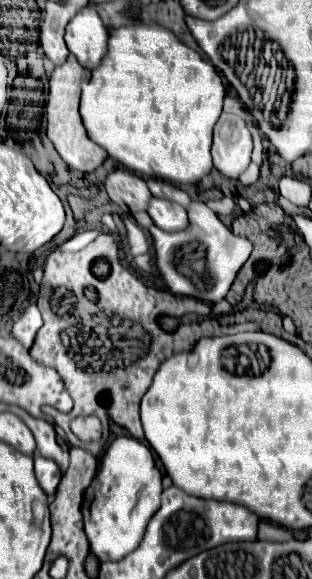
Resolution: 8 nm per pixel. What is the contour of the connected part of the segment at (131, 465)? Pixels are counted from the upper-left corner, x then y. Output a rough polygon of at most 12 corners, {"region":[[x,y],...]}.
{"region":[[114,438],[84,494],[90,552],[122,560],[160,508],[150,448]]}

